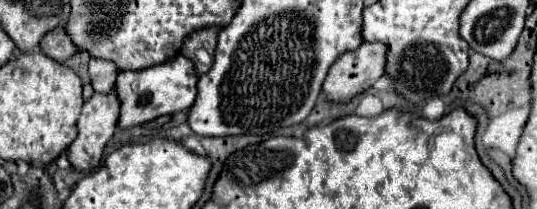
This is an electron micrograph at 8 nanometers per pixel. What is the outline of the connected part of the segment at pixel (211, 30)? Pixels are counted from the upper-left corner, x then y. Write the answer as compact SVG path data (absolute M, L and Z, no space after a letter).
M204 27L204 29L192 33L192 35L184 41L184 45L182 45L182 55L188 57L190 61L196 61L196 51L202 49L202 47L204 47L208 53L214 53L218 31L220 31L218 27Z

